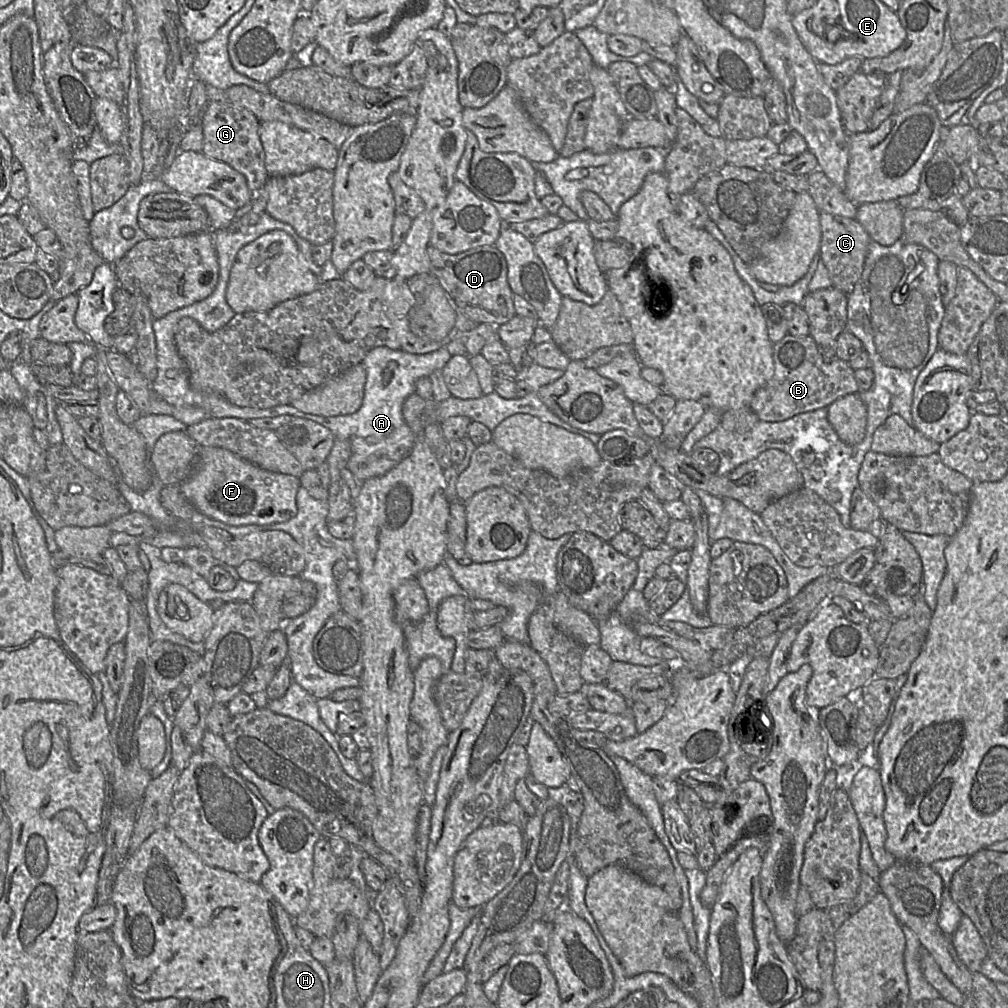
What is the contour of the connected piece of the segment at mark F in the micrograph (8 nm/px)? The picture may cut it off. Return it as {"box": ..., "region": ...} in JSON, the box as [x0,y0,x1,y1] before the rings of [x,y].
{"box":[180,447,300,526],"region":[[[200,447],[193,473],[180,484],[186,499],[204,515],[231,526],[287,522],[297,514],[296,494],[300,478],[264,470],[218,447]]]}

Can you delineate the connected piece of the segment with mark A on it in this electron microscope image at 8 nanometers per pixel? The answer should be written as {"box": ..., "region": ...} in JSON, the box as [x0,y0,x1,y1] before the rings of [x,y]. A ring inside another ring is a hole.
{"box":[314,346,451,485],"region":[[[385,346],[376,347],[361,362],[366,369],[367,378],[360,409],[348,415],[314,415],[314,422],[328,428],[335,439],[346,439],[350,442],[352,454],[347,469],[359,485],[370,478],[386,474],[410,454],[418,436],[404,420],[403,403],[408,396],[415,393],[418,379],[442,370],[451,357],[446,347],[427,354],[411,354]]]}

